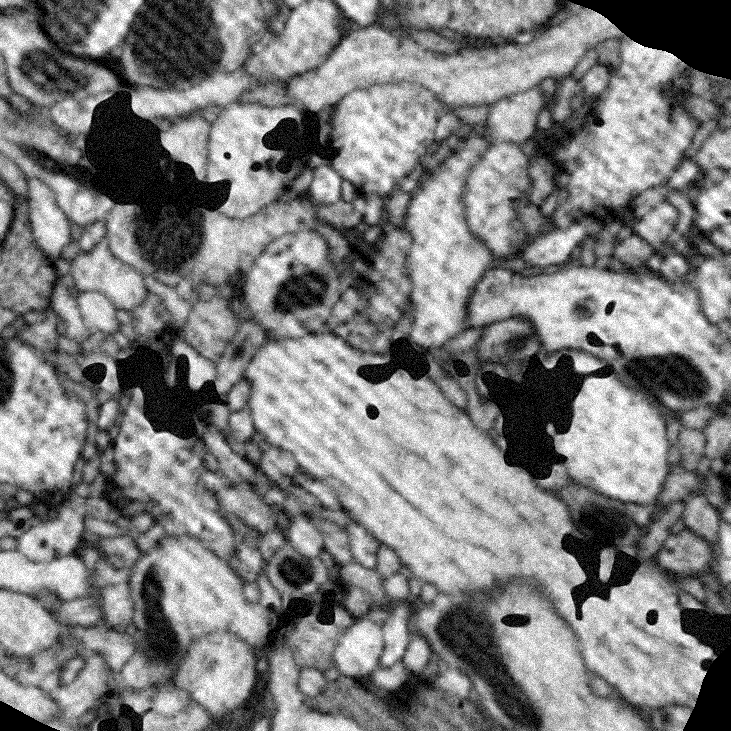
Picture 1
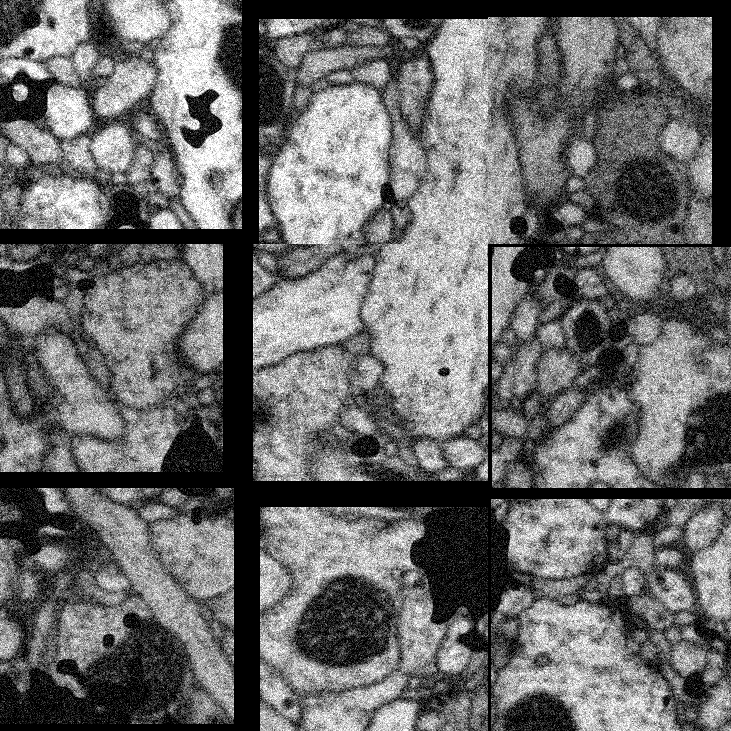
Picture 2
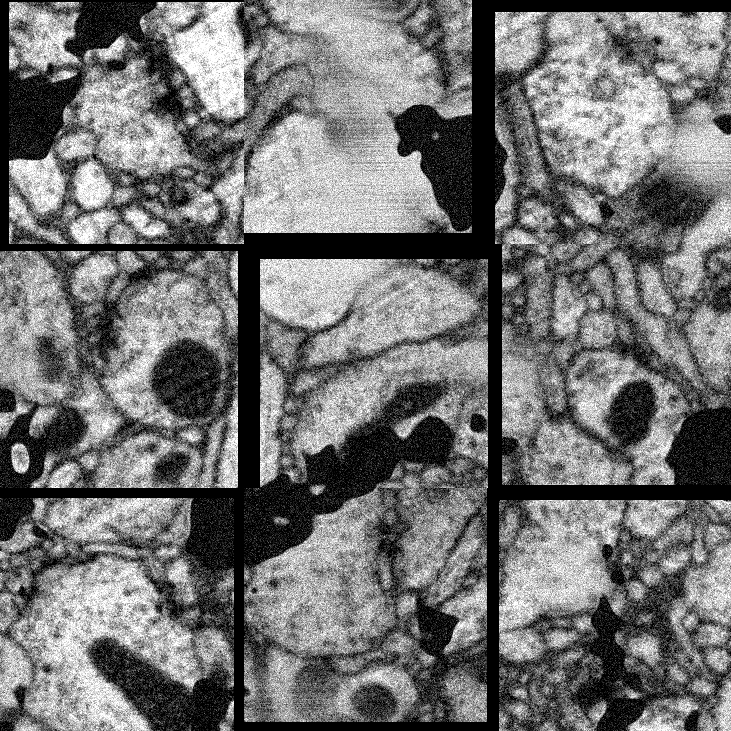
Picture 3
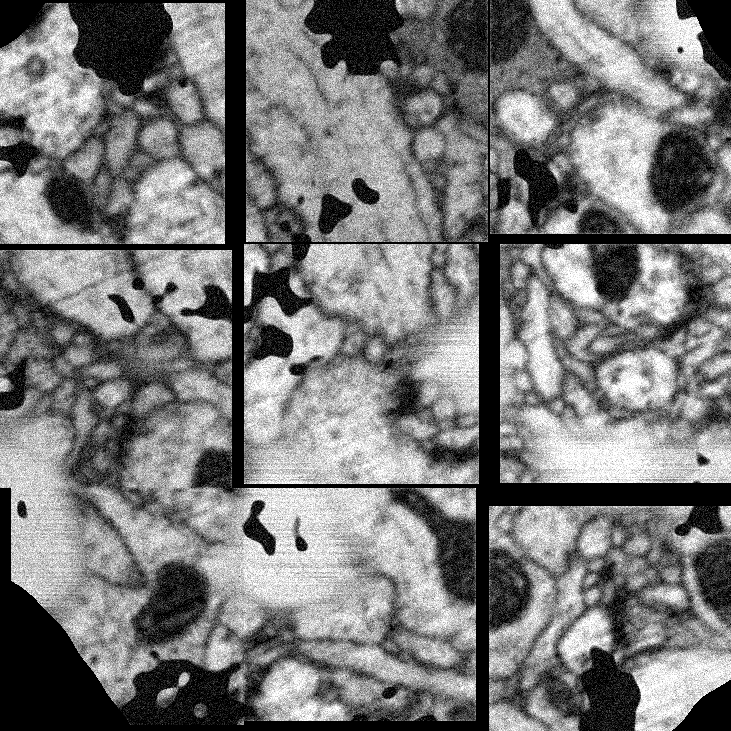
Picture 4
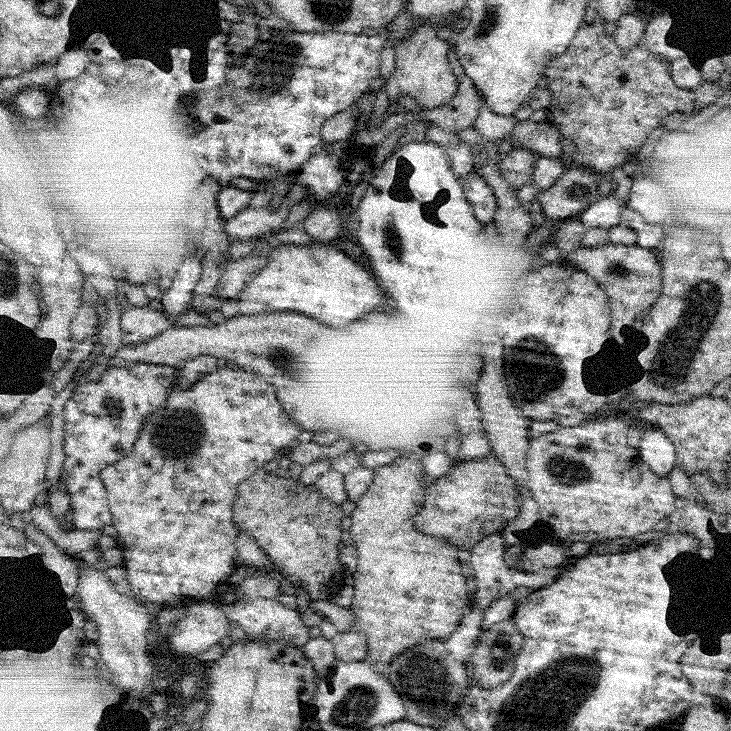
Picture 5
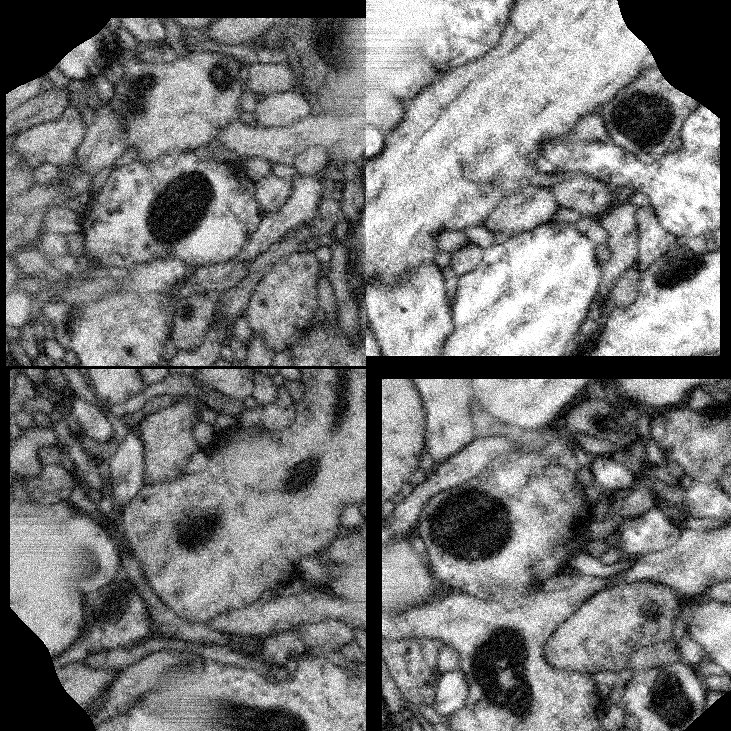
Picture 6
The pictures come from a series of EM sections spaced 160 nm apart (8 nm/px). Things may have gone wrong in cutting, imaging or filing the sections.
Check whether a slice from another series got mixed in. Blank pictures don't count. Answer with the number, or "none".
none

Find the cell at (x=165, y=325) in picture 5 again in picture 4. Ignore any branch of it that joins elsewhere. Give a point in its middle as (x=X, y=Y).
(x=514, y=220)

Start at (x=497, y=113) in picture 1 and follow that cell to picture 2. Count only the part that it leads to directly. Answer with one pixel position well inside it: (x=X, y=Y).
(x=21, y=313)

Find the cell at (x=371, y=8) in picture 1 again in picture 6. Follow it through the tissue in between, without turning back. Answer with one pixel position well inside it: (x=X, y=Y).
(x=452, y=689)

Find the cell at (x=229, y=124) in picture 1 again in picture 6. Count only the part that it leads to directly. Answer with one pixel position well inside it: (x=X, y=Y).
(x=330, y=634)

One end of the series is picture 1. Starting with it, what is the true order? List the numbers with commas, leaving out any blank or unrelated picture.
1, 2, 4, 6, 3, 5

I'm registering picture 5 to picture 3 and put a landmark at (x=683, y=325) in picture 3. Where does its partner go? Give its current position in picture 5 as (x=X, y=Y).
(x=61, y=328)

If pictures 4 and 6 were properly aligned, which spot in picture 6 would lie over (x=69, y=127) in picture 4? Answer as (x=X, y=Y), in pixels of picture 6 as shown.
(x=689, y=207)

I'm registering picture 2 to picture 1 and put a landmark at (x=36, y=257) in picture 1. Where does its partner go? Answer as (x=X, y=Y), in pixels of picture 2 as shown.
(x=425, y=729)

